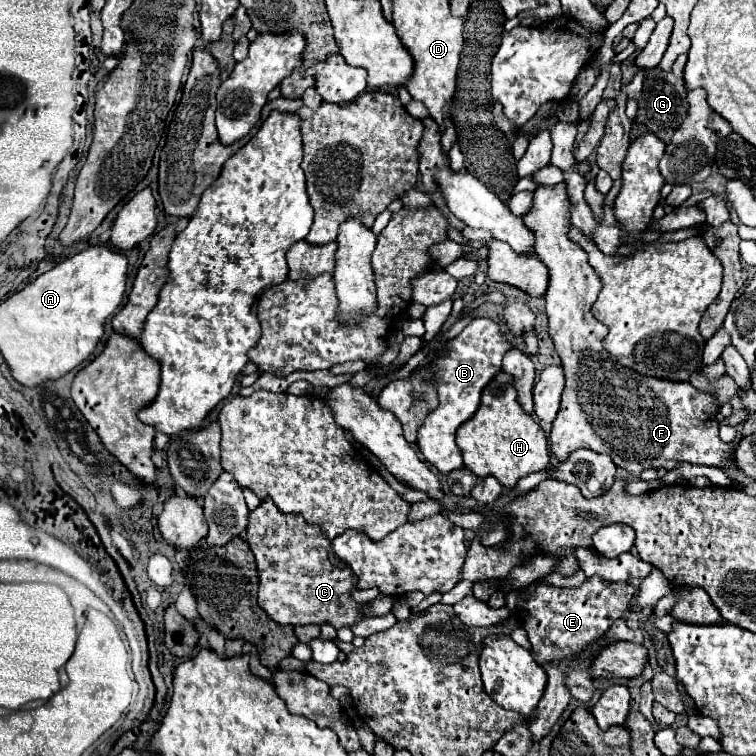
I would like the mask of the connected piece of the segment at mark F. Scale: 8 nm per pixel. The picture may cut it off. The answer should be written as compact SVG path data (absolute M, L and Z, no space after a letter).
M565 182L557 186L539 186L539 190L535 190L531 212L523 216L525 226L533 230L537 240L535 256L549 268L551 280L549 280L549 290L545 294L549 336L561 358L561 366L565 374L561 408L549 436L551 452L557 456L559 462L565 462L571 452L579 448L589 448L599 454L609 454L619 468L625 468L633 476L639 476L647 468L673 470L683 462L715 466L721 470L735 466L735 448L731 444L721 442L719 438L719 422L717 422L719 404L713 392L701 392L693 388L689 382L669 382L669 380L641 376L617 364L617 358L613 358L603 348L601 340L607 334L607 326L595 320L591 314L591 306L601 290L601 280L595 274L595 270L589 266L587 254L567 238L569 210L571 210L567 198L569 196L565 190Z

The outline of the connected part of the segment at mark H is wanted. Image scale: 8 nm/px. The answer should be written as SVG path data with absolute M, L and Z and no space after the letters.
M499 372L493 382L483 390L481 406L473 418L457 430L457 446L463 452L465 466L477 476L493 476L501 482L503 488L515 488L517 482L539 470L547 470L549 466L549 446L543 430L527 416L517 402L517 392L513 388L513 378L505 372Z

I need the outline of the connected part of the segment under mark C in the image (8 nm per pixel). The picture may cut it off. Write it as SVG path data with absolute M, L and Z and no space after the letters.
M265 500L249 514L245 540L257 560L257 604L275 622L291 626L331 624L339 630L343 626L353 626L363 618L359 614L359 608L363 606L349 596L349 592L355 590L357 578L349 568L335 568L329 562L331 542L321 534L321 528L307 526L301 516L285 516L271 500Z

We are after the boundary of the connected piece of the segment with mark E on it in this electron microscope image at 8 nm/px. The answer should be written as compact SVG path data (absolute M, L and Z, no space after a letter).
M587 578L579 588L555 588L545 580L539 580L535 592L525 600L515 614L525 622L525 632L531 644L531 656L539 666L545 662L559 662L561 658L569 658L569 672L565 674L565 686L577 702L589 702L595 688L589 668L597 654L591 654L585 660L575 660L581 650L587 650L593 644L607 646L603 640L607 630L615 620L623 618L627 610L633 606L633 598L637 588L631 582L609 582L603 578Z

